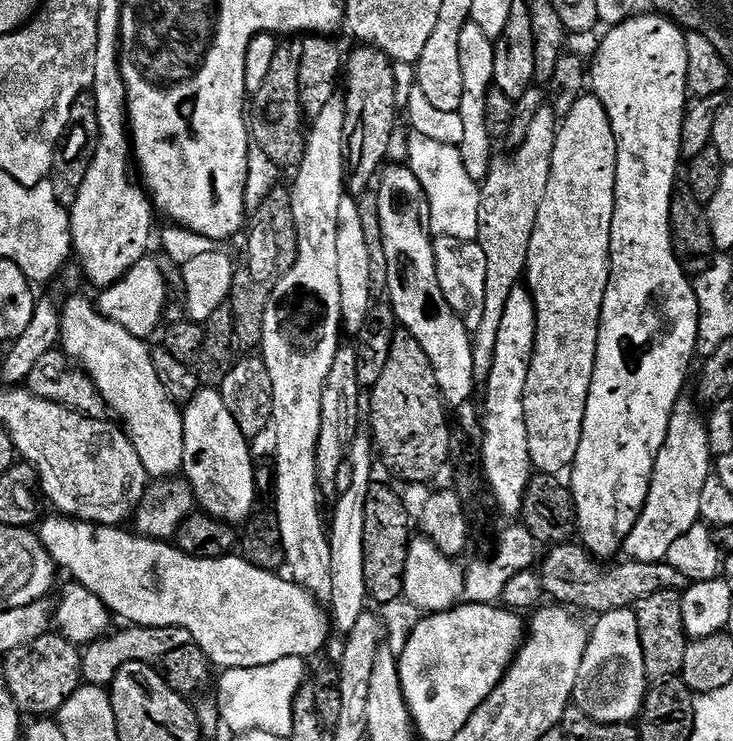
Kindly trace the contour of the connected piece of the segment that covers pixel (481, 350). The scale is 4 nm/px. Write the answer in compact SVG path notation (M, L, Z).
M551 107L540 108L530 123L530 130L527 131L525 140L514 148L513 156L497 155L492 161L488 177L479 185L478 234L475 241L482 246L482 254L486 254L486 306L482 306L482 322L472 336L472 353L474 354L474 374L480 382L488 379L490 366L494 362L494 345L498 340L498 325L502 322L502 313L506 310L506 298L510 298L510 290L518 287L524 274L524 266L530 250L530 234L534 234L538 206L542 206L542 198L546 198L546 182L550 182L550 166L557 127L558 121Z

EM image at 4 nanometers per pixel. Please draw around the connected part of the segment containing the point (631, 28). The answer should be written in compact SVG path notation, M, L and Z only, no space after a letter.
M651 14L629 18L623 24L609 27L604 33L604 41L596 52L596 61L590 64L590 88L602 102L606 114L610 118L610 126L614 130L616 149L618 150L618 174L616 175L616 201L614 202L614 222L612 223L612 237L610 238L610 254L612 255L612 269L610 282L606 286L606 298L602 302L600 315L600 337L598 338L598 354L596 355L596 369L590 386L590 398L586 402L586 418L582 422L582 442L578 442L578 454L574 458L570 469L572 484L570 491L572 500L576 503L576 522L578 536L584 548L593 557L612 556L619 553L624 547L624 540L634 530L636 520L640 517L640 509L646 502L646 494L650 490L650 477L654 470L654 462L658 458L658 450L662 450L662 442L666 442L666 430L670 426L670 418L680 397L685 391L684 383L688 380L688 367L696 353L696 339L699 330L698 298L693 281L678 262L672 249L672 227L670 226L670 202L673 191L678 183L676 171L681 171L682 157L680 143L682 142L682 118L684 107L690 99L688 91L688 59L686 58L685 31L679 24L672 23L667 16Z

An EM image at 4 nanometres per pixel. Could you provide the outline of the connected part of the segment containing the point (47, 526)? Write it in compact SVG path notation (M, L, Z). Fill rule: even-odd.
M61 514L51 515L41 521L38 535L61 571L66 570L72 574L71 577L94 593L115 617L124 616L128 619L125 621L137 627L161 628L176 625L186 630L191 634L193 643L219 669L254 669L286 657L308 660L319 655L329 643L332 622L325 609L323 612L320 608L321 603L296 581L279 573L254 567L236 554L222 559L198 559L186 555L167 541L131 531L128 533L120 526L97 526Z

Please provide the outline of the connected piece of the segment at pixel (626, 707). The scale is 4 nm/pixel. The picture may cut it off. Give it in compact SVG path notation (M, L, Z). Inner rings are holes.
M629 607L610 610L608 613L601 615L596 622L596 625L591 625L588 634L588 645L586 646L586 654L582 658L582 666L578 666L578 682L574 686L574 694L572 695L575 707L580 708L586 714L590 714L590 718L594 718L603 724L632 724L644 710L644 698L648 695L648 689L650 687L650 677L646 670L646 658L642 654L642 638L638 634L638 618L636 617L635 611Z

